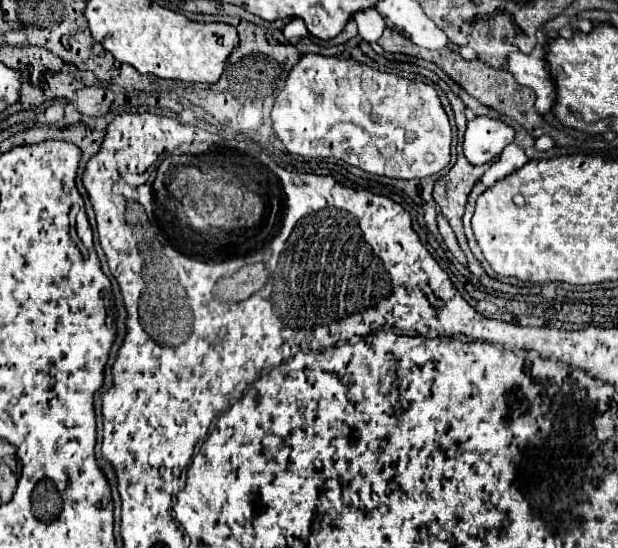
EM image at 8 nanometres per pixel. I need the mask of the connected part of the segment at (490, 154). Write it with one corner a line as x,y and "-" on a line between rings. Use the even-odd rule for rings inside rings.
474,117
468,121
464,137
464,155
472,165
484,165
496,159
502,149
514,141
514,129
500,119

